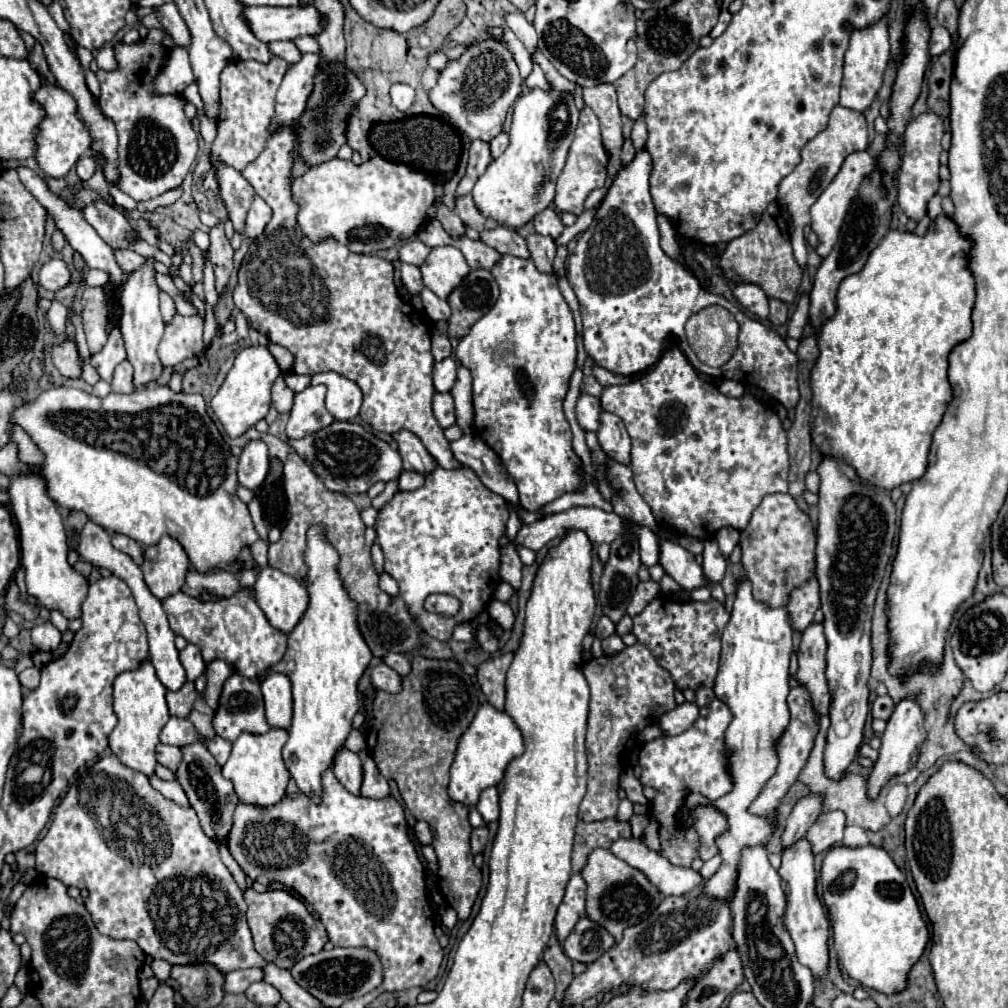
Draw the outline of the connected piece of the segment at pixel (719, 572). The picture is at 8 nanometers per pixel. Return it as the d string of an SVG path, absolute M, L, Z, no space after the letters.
M714 538L704 542L704 564L702 564L702 568L704 568L704 574L708 576L708 580L712 580L712 582L720 582L724 578L726 558L718 550L718 542Z

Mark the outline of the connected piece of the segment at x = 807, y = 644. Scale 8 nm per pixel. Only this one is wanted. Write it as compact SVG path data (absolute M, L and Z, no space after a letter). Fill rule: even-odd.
M812 622L802 632L802 644L798 648L798 682L810 690L816 712L828 714L830 688L826 678L826 636L820 622Z

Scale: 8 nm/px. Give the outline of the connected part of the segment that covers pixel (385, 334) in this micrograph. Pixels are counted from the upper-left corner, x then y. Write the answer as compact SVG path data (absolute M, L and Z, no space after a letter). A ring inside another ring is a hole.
M292 122L292 124L288 124L288 126L278 126L276 132L274 132L274 136L268 140L266 152L262 152L262 156L258 156L258 160L254 160L252 164L248 164L248 166L242 170L244 178L254 186L256 194L258 194L260 198L264 198L264 200L268 202L268 206L274 210L274 216L272 216L272 220L268 222L264 234L256 240L258 248L250 248L250 252L244 256L244 262L242 262L240 270L238 270L238 286L234 288L234 304L236 304L236 308L242 310L244 316L252 322L252 328L256 328L258 332L262 332L270 342L274 342L274 344L278 344L278 346L284 346L284 348L288 348L288 350L294 354L294 360L296 360L296 362L294 362L294 368L292 368L292 370L294 370L296 374L318 374L318 372L330 372L330 370L334 370L334 372L340 372L342 376L354 380L354 382L360 386L362 394L364 394L364 402L362 402L362 408L360 408L360 418L362 418L364 422L368 422L374 430L386 432L386 434L394 434L394 432L398 432L398 430L410 430L410 432L414 432L414 434L422 440L422 444L426 446L426 450L436 458L436 462L438 462L442 468L458 470L458 468L462 468L462 464L452 456L450 444L448 444L448 440L444 438L444 432L442 432L442 428L438 426L438 422L436 422L436 418L434 418L434 414L432 414L432 396L434 396L432 366L434 366L434 358L432 358L432 352L430 352L430 332L428 332L428 328L424 326L424 322L420 320L418 312L412 308L412 304L410 304L406 298L402 298L402 296L398 294L398 290L396 290L396 286L394 286L394 266L392 266L392 262L386 260L386 258L380 258L380 256L354 254L354 252L350 252L344 244L340 244L340 242L334 240L334 238L324 238L324 240L320 240L320 242L312 242L312 240L300 230L300 226L298 226L296 214L298 214L298 208L300 208L300 206L296 204L294 196L292 196L292 182L294 182L294 178L292 178L292 166L294 166L294 160L296 160L296 152L294 152L294 150L296 150L296 146L298 146L298 130L300 130L300 124L298 124L298 122Z

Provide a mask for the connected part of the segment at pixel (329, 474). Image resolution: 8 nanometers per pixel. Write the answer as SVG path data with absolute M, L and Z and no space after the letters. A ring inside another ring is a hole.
M332 422L316 434L300 440L288 440L288 444L310 464L316 476L332 492L360 494L378 480L392 482L402 474L402 458L398 450L392 450L388 442L378 440L372 432L356 422Z

